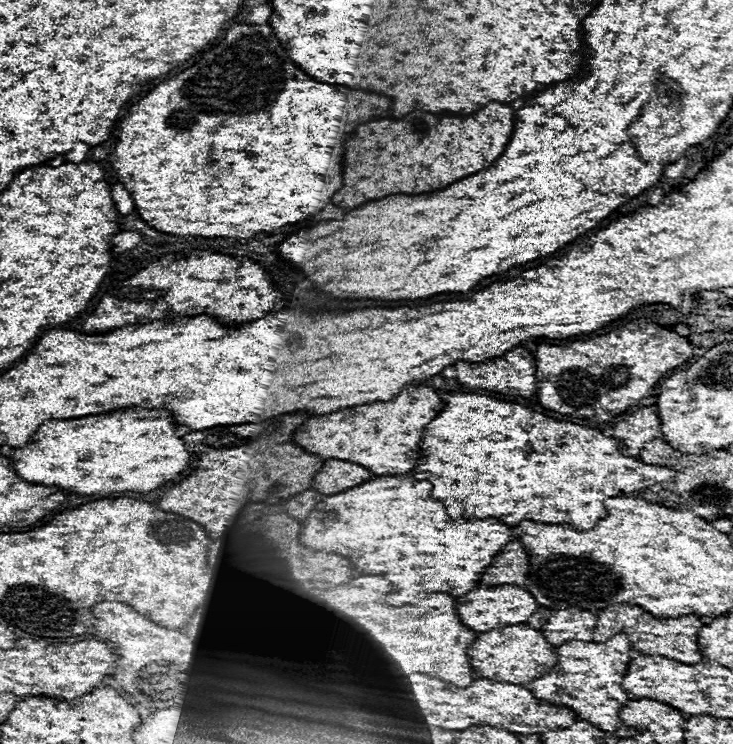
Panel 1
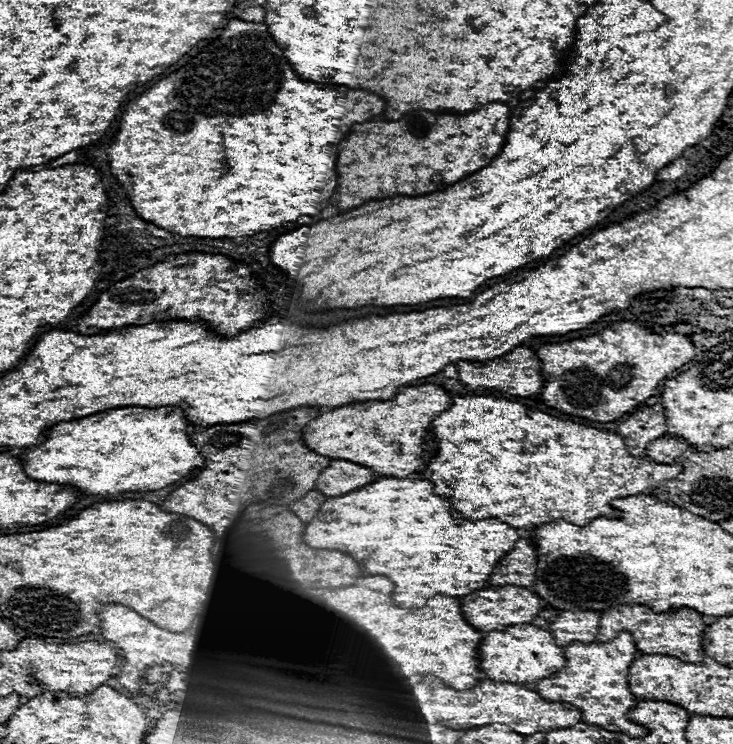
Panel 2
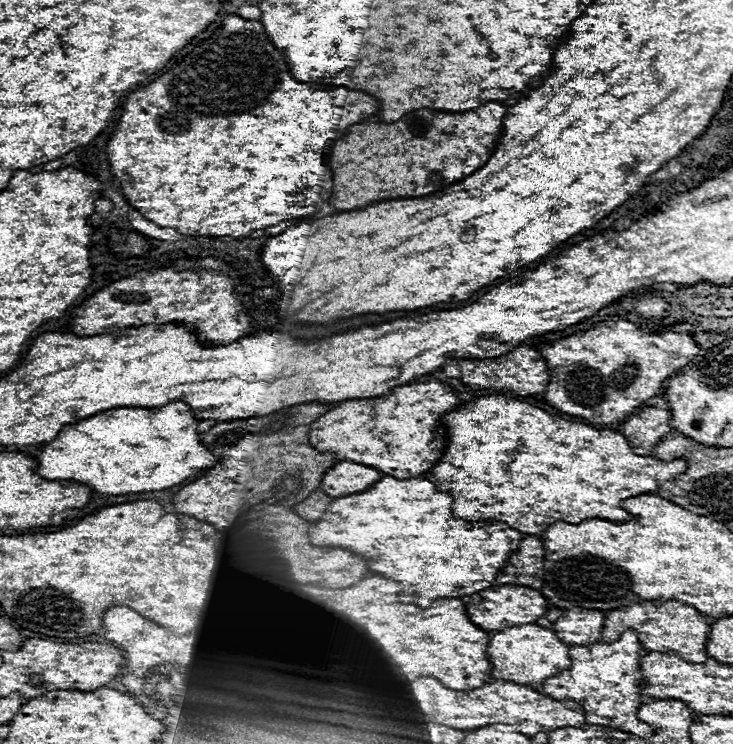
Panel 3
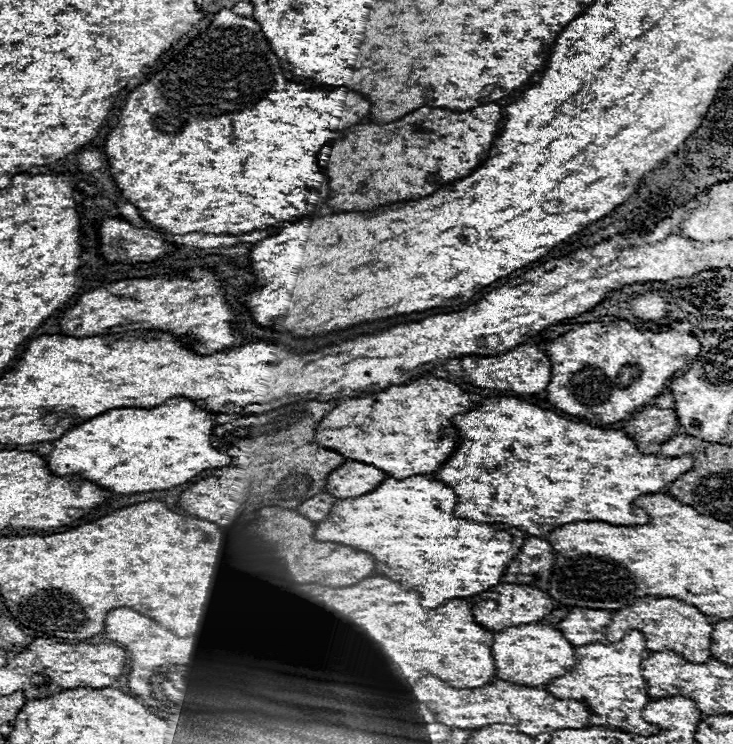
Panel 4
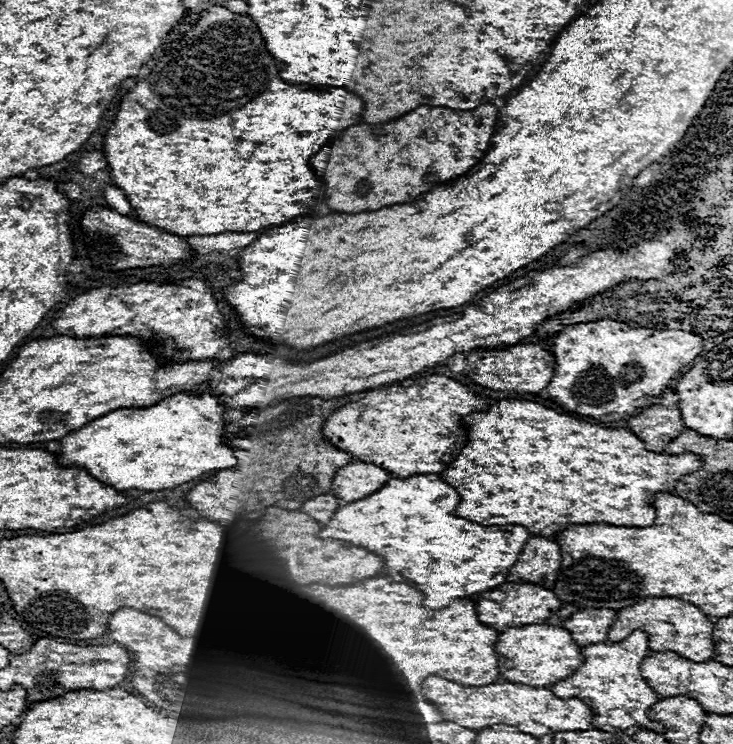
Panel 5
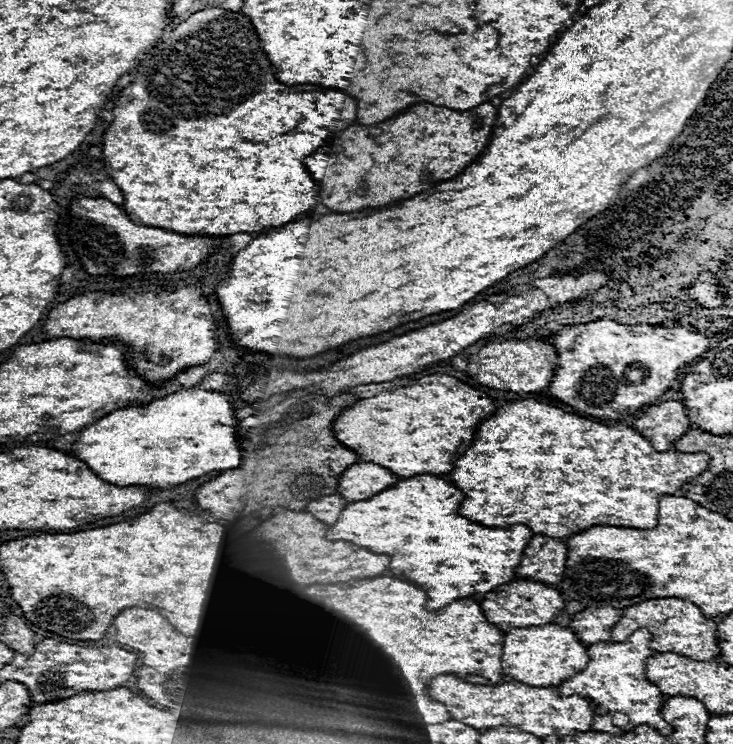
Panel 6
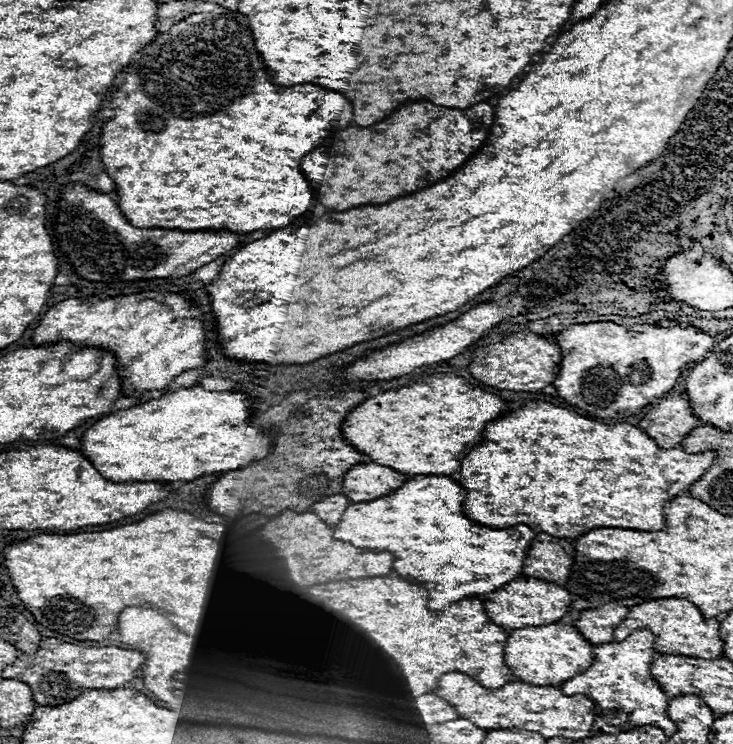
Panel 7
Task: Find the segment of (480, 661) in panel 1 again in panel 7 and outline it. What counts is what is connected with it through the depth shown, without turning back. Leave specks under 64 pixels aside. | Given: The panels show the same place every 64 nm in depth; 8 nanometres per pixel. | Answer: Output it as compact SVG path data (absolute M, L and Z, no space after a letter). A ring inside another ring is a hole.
M546 624L532 628L518 628L508 634L504 660L512 674L528 684L536 686L558 686L562 680L576 676L578 672L586 672L594 662L592 644L574 628L566 624Z

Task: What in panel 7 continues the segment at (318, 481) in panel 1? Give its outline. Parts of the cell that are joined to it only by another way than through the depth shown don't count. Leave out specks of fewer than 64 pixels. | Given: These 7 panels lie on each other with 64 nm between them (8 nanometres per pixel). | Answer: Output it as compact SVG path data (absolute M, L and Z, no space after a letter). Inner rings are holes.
M358 464L344 474L344 496L352 502L370 502L386 496L408 482L408 476L382 464Z

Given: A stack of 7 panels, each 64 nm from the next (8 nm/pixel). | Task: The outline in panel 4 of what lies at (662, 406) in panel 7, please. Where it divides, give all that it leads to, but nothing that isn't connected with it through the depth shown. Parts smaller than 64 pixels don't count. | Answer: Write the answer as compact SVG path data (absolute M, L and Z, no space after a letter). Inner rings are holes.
M646 406L623 424L623 430L644 454L658 454L660 446L680 432L676 410Z

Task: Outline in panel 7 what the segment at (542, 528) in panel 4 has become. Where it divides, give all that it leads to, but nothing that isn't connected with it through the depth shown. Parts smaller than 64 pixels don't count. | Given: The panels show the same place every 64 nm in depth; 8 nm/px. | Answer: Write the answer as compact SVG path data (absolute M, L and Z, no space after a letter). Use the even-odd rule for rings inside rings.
M528 402L486 426L482 440L462 460L456 482L466 488L466 516L482 526L508 528L528 524L536 532L574 540L594 528L664 530L664 504L702 478L714 460L716 452L688 454L682 448L662 450L646 432L626 422L602 424L548 402Z

